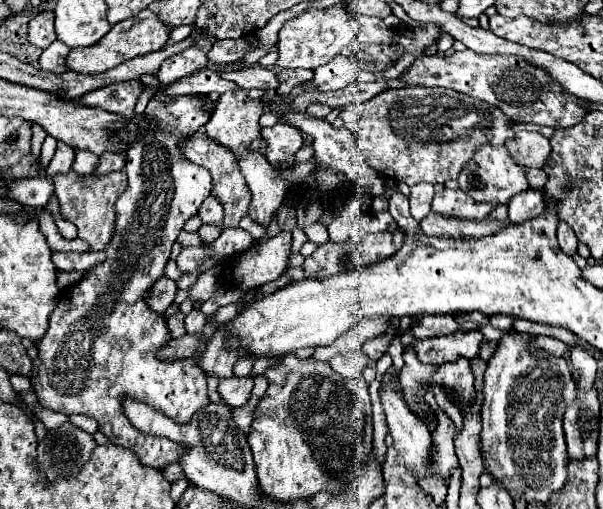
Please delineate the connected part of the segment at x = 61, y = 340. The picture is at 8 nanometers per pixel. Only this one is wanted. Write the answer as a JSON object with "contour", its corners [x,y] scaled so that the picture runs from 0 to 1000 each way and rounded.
{"contour":[[[320,57],[317,73],[323,77],[323,88],[317,88],[313,96],[300,100],[290,112],[280,112],[267,128],[260,143],[264,175],[257,191],[250,191],[240,214],[240,230],[247,238],[234,246],[237,261],[231,261],[231,269],[214,285],[207,301],[207,312],[211,312],[207,336],[214,344],[214,363],[191,399],[187,462],[184,462],[184,473],[171,489],[177,509],[164,521],[154,521],[128,560],[118,560],[101,572],[95,603],[81,623],[81,650],[75,654],[71,670],[65,670],[61,678],[65,701],[55,709],[55,729],[51,729],[51,752],[58,756],[58,776],[65,780],[65,792],[75,804],[104,807],[111,815],[138,811],[144,819],[161,823],[164,847],[174,851],[184,870],[217,882],[240,914],[250,914],[260,921],[270,921],[284,910],[297,910],[297,898],[303,898],[307,878],[294,874],[290,866],[277,866],[277,859],[254,859],[224,843],[221,831],[211,827],[211,819],[204,819],[204,800],[201,800],[204,780],[231,784],[240,796],[264,804],[270,815],[284,819],[294,831],[317,827],[327,804],[347,796],[340,733],[320,705],[270,709],[260,701],[264,686],[284,670],[284,658],[277,646],[274,619],[257,615],[244,599],[244,576],[250,572],[250,560],[264,544],[274,540],[274,521],[284,505],[284,481],[300,458],[307,434],[327,418],[333,395],[340,395],[340,387],[347,387],[350,379],[350,340],[343,340],[343,332],[330,324],[320,324],[307,308],[307,297],[303,297],[303,281],[330,250],[337,250],[350,230],[350,222],[337,214],[340,187],[287,191],[274,183],[284,159],[290,163],[294,155],[320,147],[340,136],[347,124],[343,100],[350,96],[353,81],[333,57]]]}

